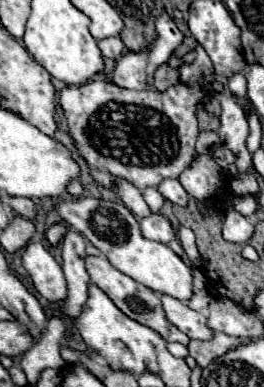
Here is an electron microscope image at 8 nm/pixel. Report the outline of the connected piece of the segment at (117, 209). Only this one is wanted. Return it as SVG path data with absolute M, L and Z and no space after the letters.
M79 198L73 202L59 202L57 210L69 226L79 230L93 246L97 246L105 258L123 274L135 282L159 292L173 296L181 302L187 302L193 296L191 268L167 246L161 242L145 240L139 232L135 216L117 200L99 200L99 198Z

